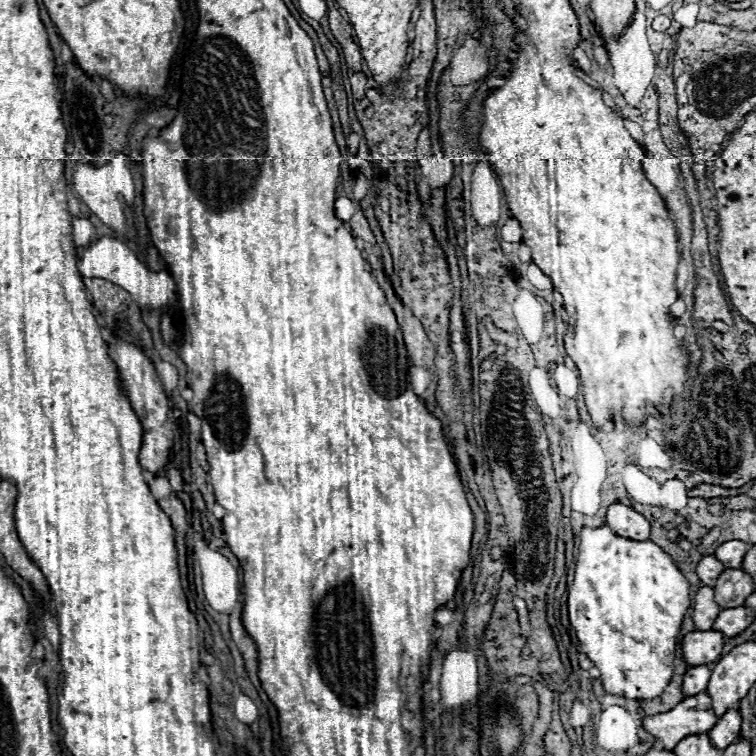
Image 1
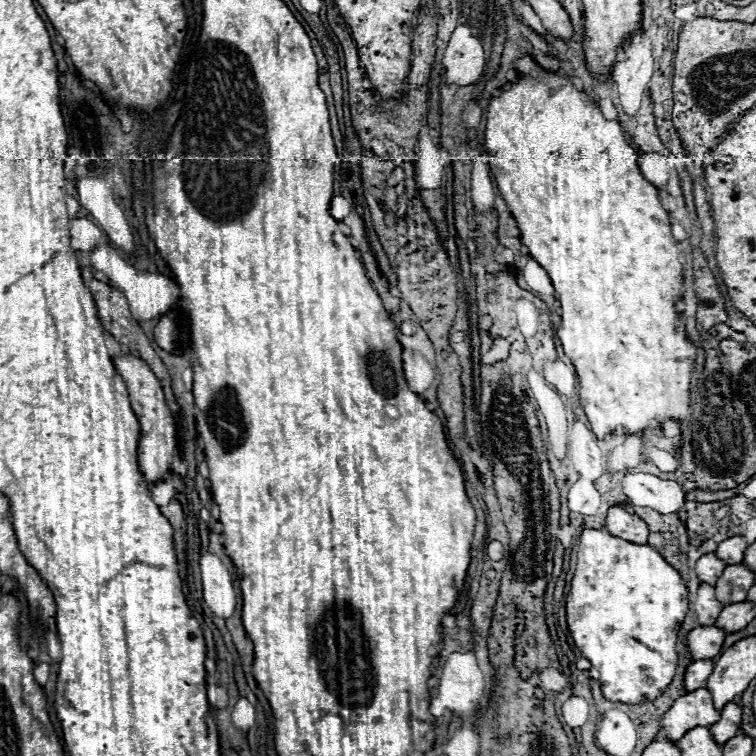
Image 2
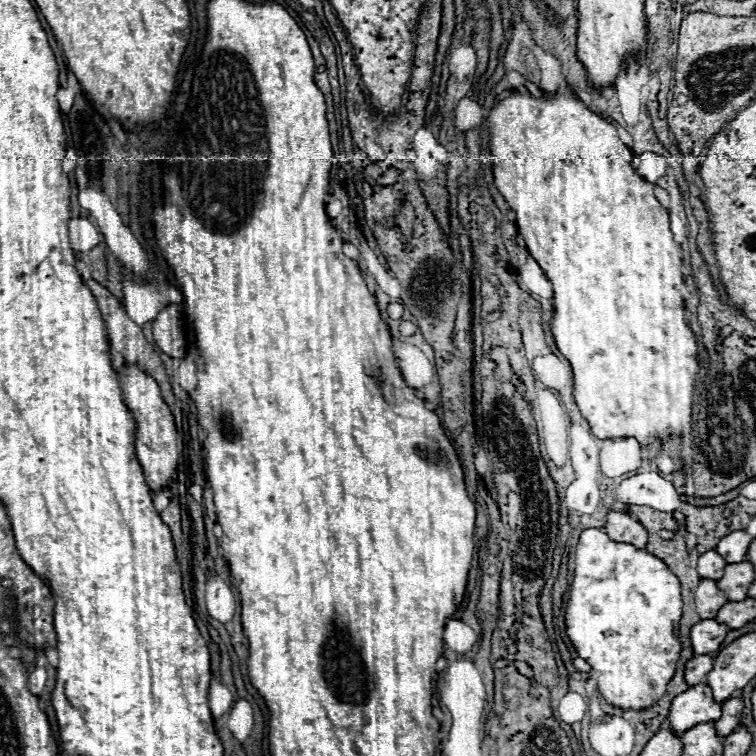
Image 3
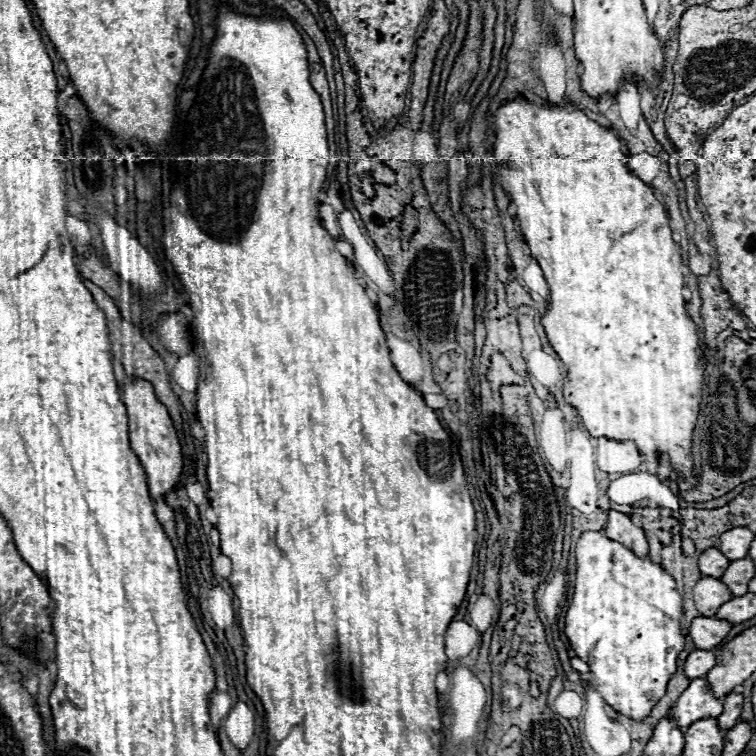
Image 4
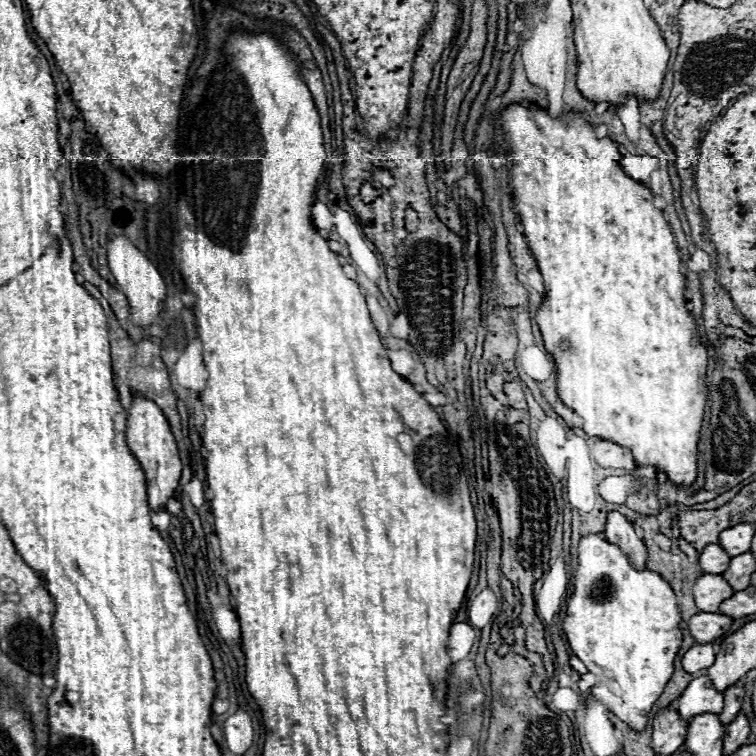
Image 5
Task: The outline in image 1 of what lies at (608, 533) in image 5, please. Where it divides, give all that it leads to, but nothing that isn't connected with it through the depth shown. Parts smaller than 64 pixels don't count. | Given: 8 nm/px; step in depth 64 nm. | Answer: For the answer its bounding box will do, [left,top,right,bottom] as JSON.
[606,504,650,540]

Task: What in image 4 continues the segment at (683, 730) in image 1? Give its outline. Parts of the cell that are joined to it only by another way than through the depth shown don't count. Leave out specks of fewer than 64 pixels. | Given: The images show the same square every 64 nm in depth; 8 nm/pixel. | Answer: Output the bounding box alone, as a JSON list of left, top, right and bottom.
[672,678,722,730]

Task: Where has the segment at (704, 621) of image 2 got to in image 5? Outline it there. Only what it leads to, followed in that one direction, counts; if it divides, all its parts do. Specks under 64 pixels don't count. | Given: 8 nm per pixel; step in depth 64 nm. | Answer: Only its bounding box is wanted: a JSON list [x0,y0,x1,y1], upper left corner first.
[694,574,734,612]

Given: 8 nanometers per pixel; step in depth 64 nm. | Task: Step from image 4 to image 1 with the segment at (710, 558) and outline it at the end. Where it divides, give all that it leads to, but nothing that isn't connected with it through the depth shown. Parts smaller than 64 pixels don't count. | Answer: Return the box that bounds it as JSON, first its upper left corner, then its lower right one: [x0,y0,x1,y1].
[696,556,724,586]

